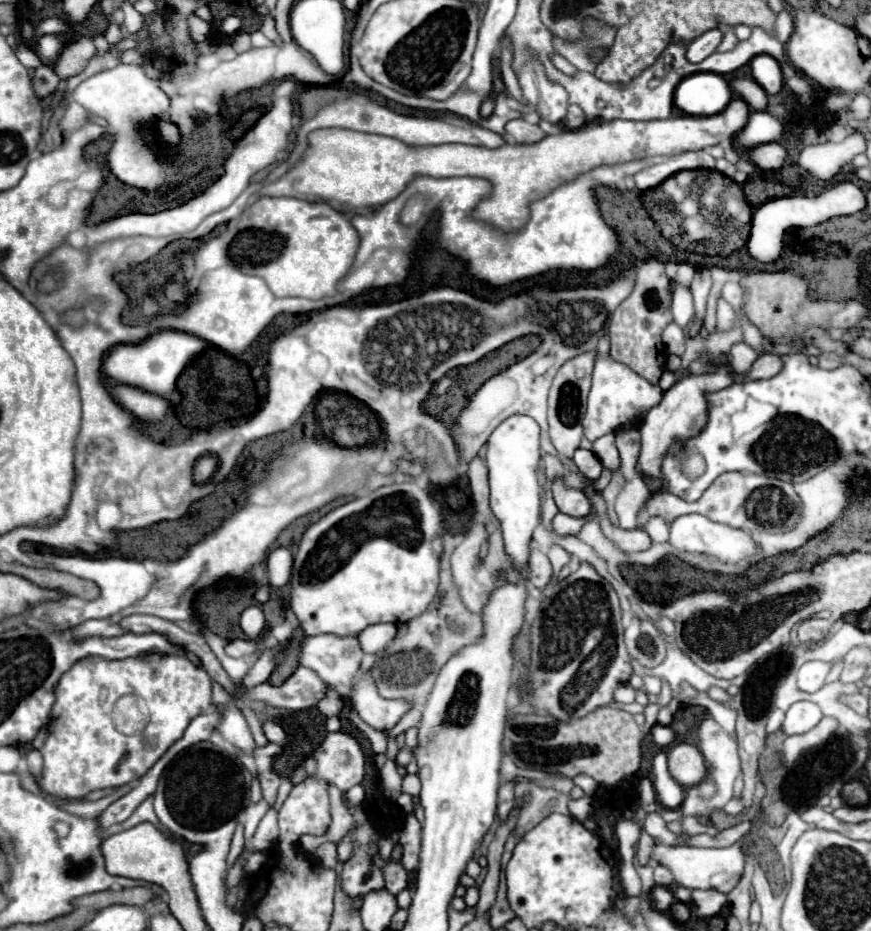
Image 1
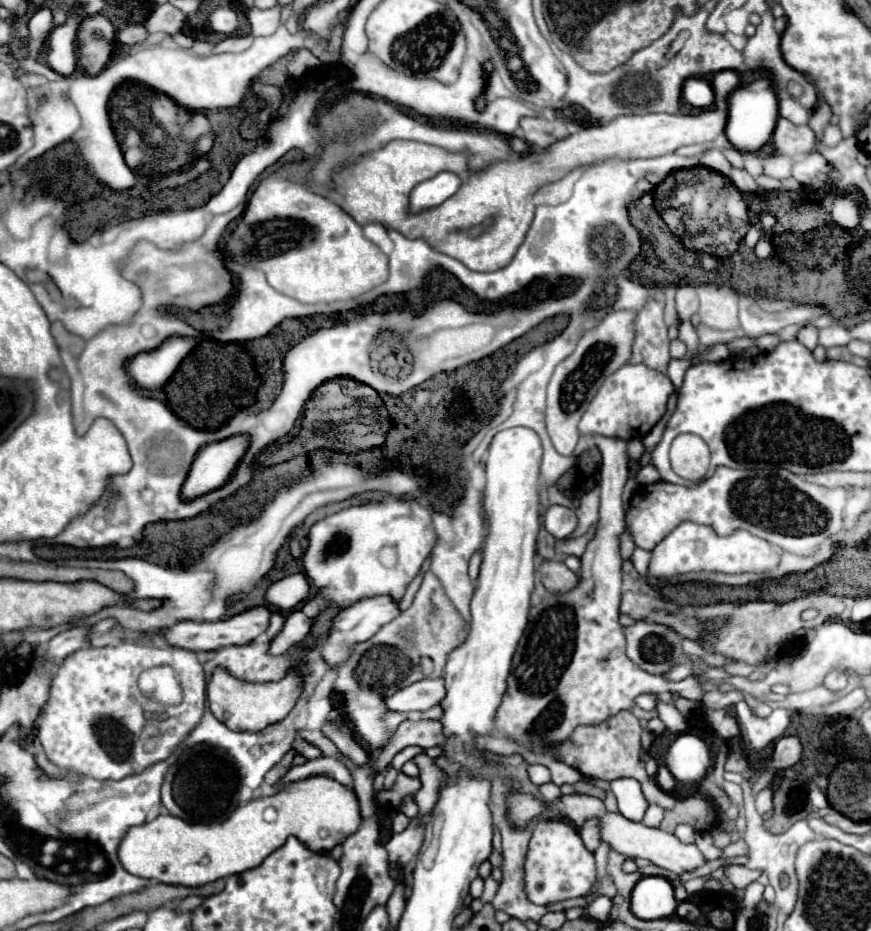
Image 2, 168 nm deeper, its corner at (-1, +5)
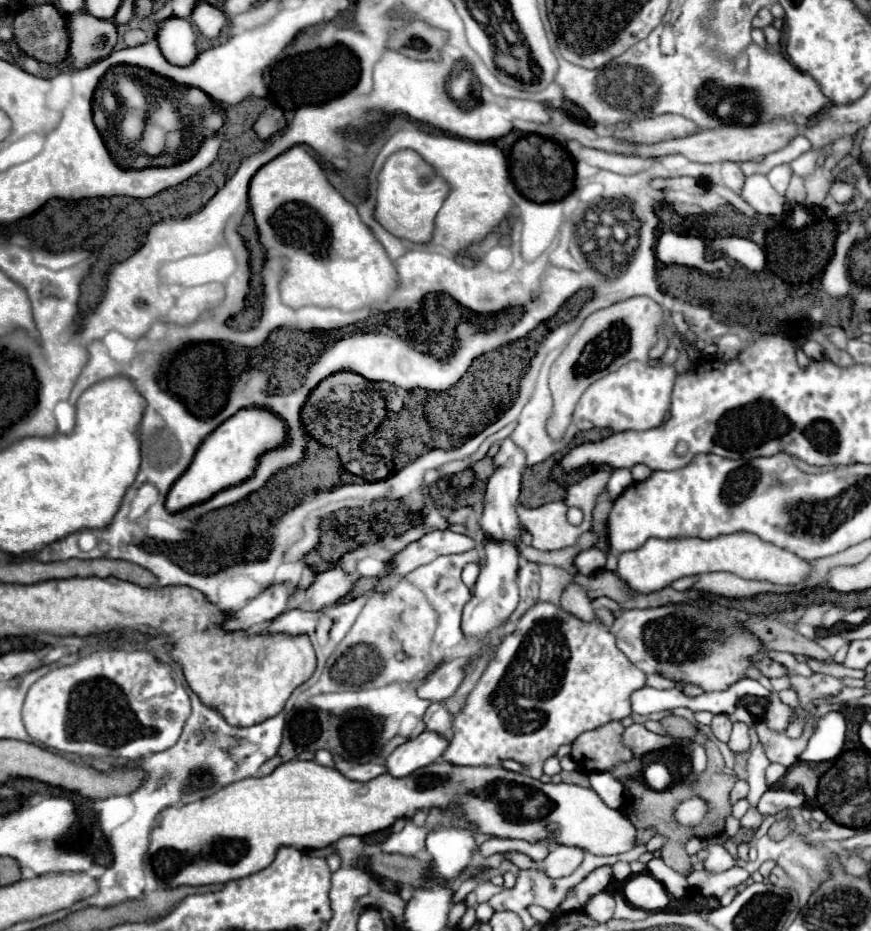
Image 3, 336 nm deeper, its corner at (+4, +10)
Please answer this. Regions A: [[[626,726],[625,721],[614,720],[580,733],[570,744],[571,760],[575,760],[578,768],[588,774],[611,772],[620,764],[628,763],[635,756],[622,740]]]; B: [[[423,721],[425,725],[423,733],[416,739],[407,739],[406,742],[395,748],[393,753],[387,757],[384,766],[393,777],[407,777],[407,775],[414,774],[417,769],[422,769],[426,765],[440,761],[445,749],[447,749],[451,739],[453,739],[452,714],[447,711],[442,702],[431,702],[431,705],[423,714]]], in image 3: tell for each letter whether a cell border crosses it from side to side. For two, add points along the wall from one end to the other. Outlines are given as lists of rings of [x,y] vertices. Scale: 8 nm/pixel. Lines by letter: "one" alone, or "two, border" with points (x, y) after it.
A: one
B: two, border (425, 730), (437, 732), (450, 741)

